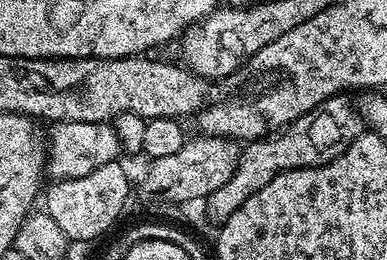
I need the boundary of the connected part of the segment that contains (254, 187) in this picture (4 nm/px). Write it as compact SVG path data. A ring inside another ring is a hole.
M342 95L331 97L319 104L311 112L288 124L270 138L252 140L242 149L239 164L232 177L219 190L213 190L205 201L207 216L221 226L237 211L261 186L269 186L277 174L302 168L320 168L336 160L356 138L365 131L365 121L356 105L350 104Z

